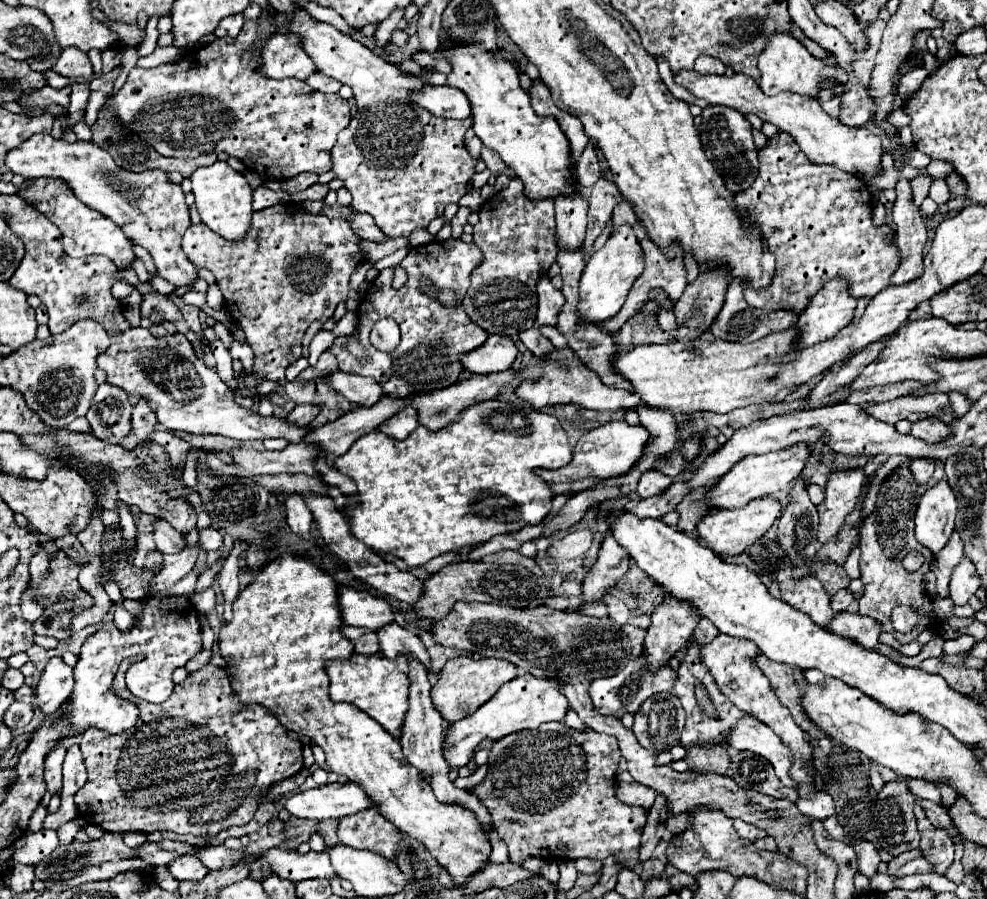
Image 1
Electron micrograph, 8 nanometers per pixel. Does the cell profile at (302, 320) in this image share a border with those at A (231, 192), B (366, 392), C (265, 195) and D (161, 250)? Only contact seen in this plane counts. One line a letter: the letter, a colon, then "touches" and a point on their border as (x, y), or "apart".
A: touches (226, 237)
B: apart
C: touches (272, 205)
D: touches (183, 250)

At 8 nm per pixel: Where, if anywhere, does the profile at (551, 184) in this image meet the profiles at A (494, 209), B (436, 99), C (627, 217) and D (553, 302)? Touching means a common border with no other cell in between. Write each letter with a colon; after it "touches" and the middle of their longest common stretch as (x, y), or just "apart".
A: touches (537, 198)
B: touches (465, 95)
C: apart
D: apart

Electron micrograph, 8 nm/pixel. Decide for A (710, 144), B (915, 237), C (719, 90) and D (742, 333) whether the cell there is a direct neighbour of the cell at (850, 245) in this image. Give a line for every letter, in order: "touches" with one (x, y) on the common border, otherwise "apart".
A: touches (755, 176)
B: touches (897, 264)
C: touches (821, 163)
D: touches (765, 309)

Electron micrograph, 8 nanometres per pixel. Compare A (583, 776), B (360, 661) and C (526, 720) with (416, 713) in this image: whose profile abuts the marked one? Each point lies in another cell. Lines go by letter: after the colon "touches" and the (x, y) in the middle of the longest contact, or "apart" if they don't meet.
A: touches (483, 805)
B: touches (407, 696)
C: touches (442, 748)

